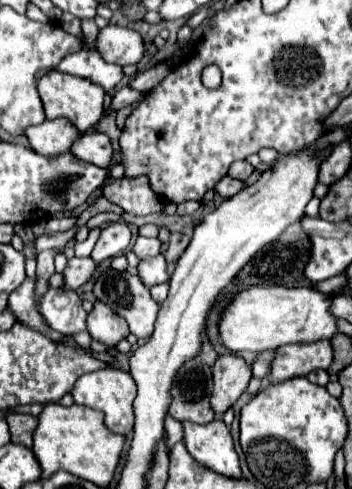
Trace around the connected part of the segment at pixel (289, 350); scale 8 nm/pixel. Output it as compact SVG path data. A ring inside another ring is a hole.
M317 340L311 344L289 344L277 350L271 364L273 382L285 382L295 376L307 376L311 370L327 370L333 360L333 348L329 340Z

